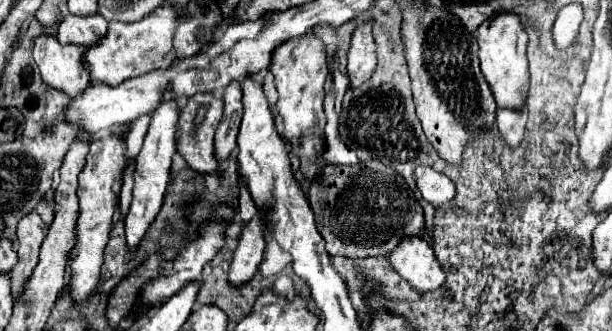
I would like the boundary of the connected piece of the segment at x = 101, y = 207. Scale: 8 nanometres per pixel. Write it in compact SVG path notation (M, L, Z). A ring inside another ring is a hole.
M107 136L101 140L91 140L91 150L87 156L87 164L79 174L79 206L81 214L77 220L77 246L71 254L71 296L75 302L87 300L89 294L99 284L101 264L103 264L103 250L109 240L109 232L113 226L113 214L117 210L117 194L113 192L115 178L123 178L123 172L127 168L127 142L125 136Z

